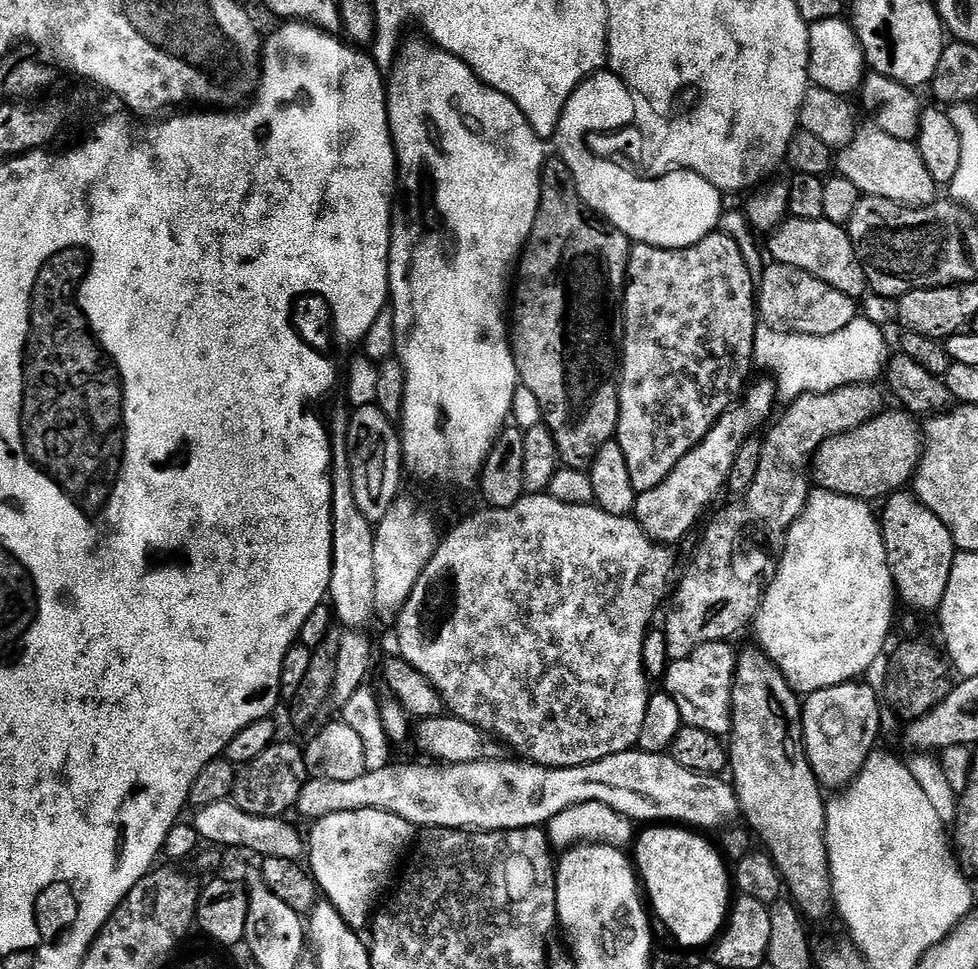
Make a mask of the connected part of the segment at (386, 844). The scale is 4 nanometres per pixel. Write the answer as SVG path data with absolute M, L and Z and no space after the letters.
M377 808L334 812L327 817L326 824L328 832L320 836L320 852L312 856L311 876L323 899L332 903L348 925L357 930L367 929L377 911L376 903L385 899L384 891L392 884L392 871L399 866L400 855L413 847L414 826Z

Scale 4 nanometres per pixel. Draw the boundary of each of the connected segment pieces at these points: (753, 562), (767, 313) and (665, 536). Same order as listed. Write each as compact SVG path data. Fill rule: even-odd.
M852 384L828 393L806 393L791 401L784 417L780 421L777 419L767 429L768 441L762 444L757 476L739 498L733 499L732 504L722 509L709 522L700 542L700 553L685 570L680 585L679 580L675 585L674 595L671 597L672 609L668 612L668 621L662 624L665 641L668 643L668 655L672 660L685 660L704 644L731 641L731 636L735 632L742 631L747 624L749 627L755 621L760 610L760 602L764 598L765 587L770 579L769 573L760 572L759 564L767 562L768 551L772 551L773 554L781 551L789 528L808 505L810 476L804 471L807 468L809 471L814 453L829 436L854 432L868 423L868 407L876 408L880 404L874 388L868 384Z
M775 262L769 265L769 268L763 269L758 280L758 312L765 321L775 322L789 332L830 335L837 334L838 330L858 317L857 301L853 297L834 290L834 286L797 268Z
M764 379L767 380L758 381L745 394L744 401L737 408L729 407L721 415L700 443L680 459L675 470L664 477L659 486L637 495L634 519L652 541L672 542L668 540L682 539L699 522L704 507L711 500L718 499L720 491L725 491L735 458L749 443L748 435L755 428L763 429L773 419L772 407L778 403L777 385L771 379Z

